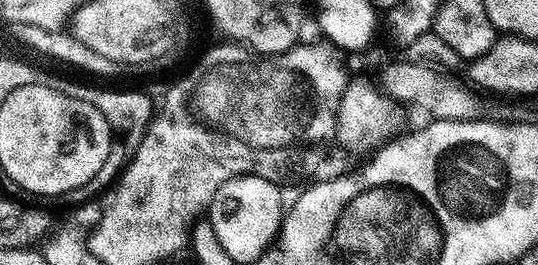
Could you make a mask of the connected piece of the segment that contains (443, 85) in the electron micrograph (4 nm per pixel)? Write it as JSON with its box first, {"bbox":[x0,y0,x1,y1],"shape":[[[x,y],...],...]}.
{"bbox":[377,60,476,122],"shape":[[[400,60],[400,62],[389,63],[380,72],[377,82],[382,92],[400,107],[410,108],[409,106],[416,106],[421,113],[428,114],[426,117],[431,120],[469,122],[476,117],[476,91],[466,81],[460,80],[458,82],[457,79],[458,77],[442,74],[439,70]]]}

